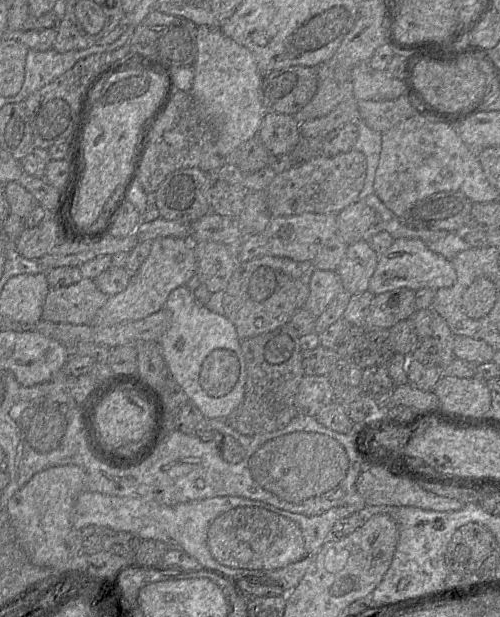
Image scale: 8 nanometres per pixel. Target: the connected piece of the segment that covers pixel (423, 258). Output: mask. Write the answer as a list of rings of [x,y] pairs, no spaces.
[[[399,238],[382,254],[379,255],[376,270],[370,280],[368,291],[374,295],[409,288],[414,291],[422,288],[438,290],[451,287],[457,278],[450,259],[432,251],[429,246],[418,238]]]

